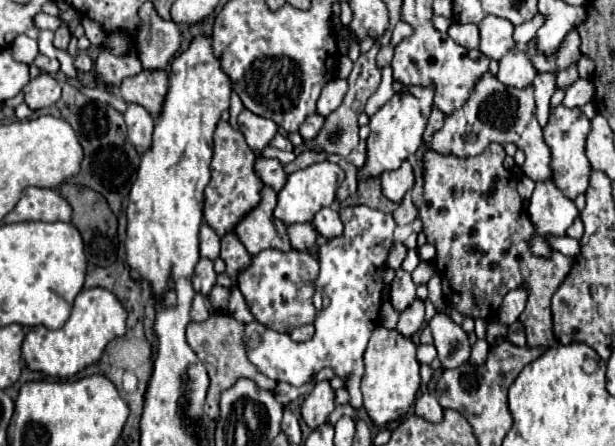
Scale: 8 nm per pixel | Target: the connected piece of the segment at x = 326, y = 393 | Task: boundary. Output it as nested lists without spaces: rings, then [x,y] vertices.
[[[329,381],[315,383],[315,389],[305,397],[301,405],[301,417],[307,423],[307,427],[317,429],[327,421],[329,413],[335,409],[333,397],[335,397],[335,391],[331,389]]]

